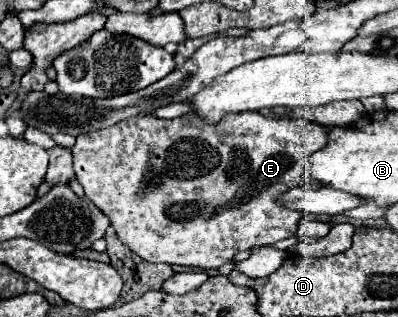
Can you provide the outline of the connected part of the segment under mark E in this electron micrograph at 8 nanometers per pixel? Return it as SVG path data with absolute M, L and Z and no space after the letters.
M232 113L232 117L224 117L220 125L182 125L180 117L176 119L158 119L154 115L138 115L130 117L126 121L120 121L112 127L98 129L92 133L82 133L76 137L76 145L72 147L74 155L74 171L76 179L84 187L86 197L110 219L118 239L144 257L144 261L150 263L168 263L168 265L184 265L184 267L200 267L200 269L218 269L224 263L230 263L236 253L260 245L272 245L280 239L296 235L296 225L302 219L304 213L300 211L290 211L290 209L280 209L276 205L276 193L284 193L284 189L290 189L294 185L308 185L308 187L318 187L316 181L308 181L304 175L304 167L308 163L308 157L316 151L322 149L328 141L328 129L326 125L308 121L308 119L276 119L276 117L266 117L262 113Z

